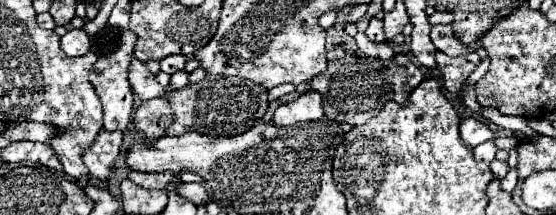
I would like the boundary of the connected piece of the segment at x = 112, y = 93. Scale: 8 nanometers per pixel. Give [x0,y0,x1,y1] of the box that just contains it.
[89,29,137,131]

